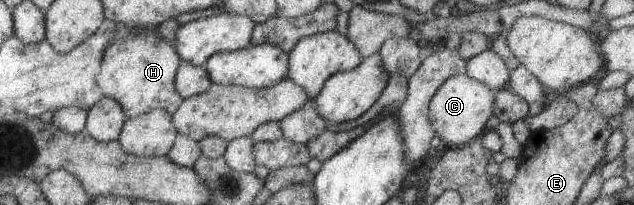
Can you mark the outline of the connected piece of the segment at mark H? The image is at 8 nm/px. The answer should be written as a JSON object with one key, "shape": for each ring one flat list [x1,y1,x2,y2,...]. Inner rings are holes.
{"shape":[[143,27,141,30,131,30,129,34,115,35,104,46,100,71,95,75,95,82,105,96,118,102,126,118,147,114,155,108,161,108,169,115,173,114,182,102,175,90,175,74,180,61,174,47,157,34,149,34]]}

